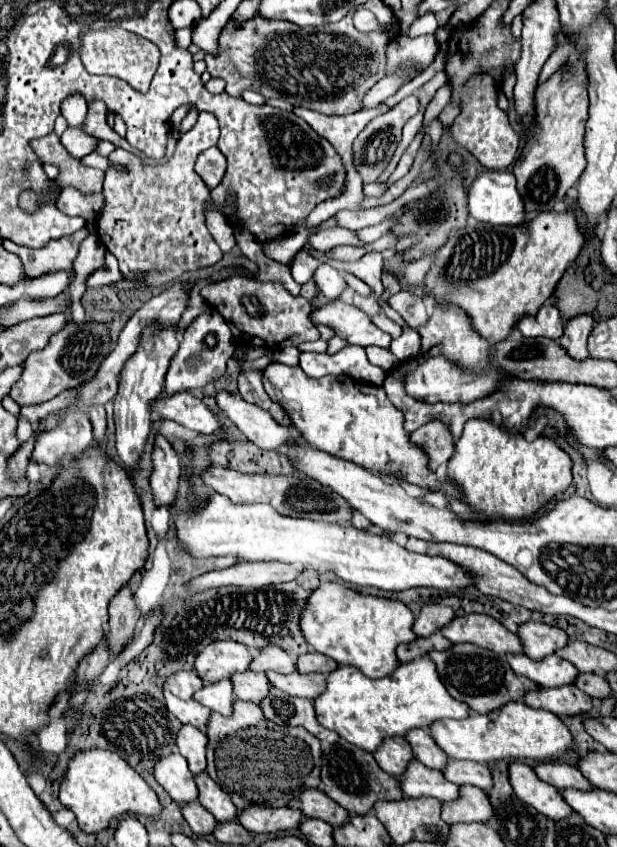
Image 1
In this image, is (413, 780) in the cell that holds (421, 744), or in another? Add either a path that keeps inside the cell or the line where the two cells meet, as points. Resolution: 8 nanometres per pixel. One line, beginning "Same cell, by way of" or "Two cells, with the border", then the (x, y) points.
Two cells, with the border (415, 760), (420, 761), (420, 763), (423, 763), (424, 765), (426, 765), (426, 767), (437, 769), (438, 771), (443, 772)

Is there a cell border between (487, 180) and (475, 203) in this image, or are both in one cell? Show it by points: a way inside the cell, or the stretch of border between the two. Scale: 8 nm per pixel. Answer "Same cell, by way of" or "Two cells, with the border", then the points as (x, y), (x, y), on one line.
Same cell, by way of (479, 192)

